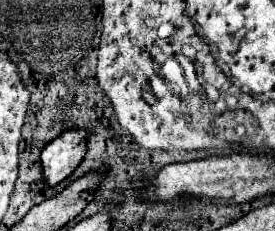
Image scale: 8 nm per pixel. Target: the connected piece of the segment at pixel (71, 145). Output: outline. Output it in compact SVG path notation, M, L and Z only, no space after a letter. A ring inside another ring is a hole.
M65 130L43 148L41 160L45 170L45 182L49 186L55 186L65 180L81 164L87 152L87 138L87 130Z

